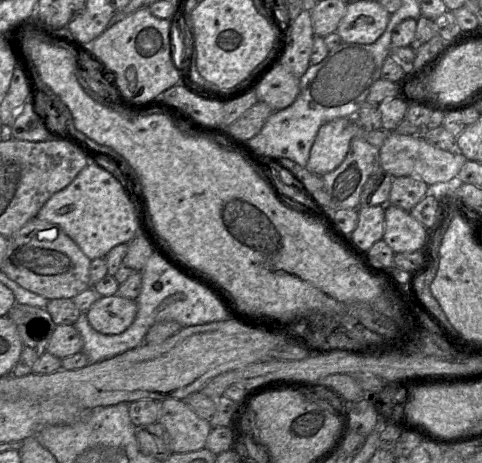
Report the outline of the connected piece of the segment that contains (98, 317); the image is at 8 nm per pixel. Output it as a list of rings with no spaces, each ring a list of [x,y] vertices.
[[[118,294],[99,297],[85,312],[91,327],[101,334],[125,331],[137,314],[137,301]]]

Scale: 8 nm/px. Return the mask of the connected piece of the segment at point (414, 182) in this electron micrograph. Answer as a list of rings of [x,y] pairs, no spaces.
[[[396,177],[392,181],[388,204],[407,212],[427,196],[428,185],[420,178]]]

